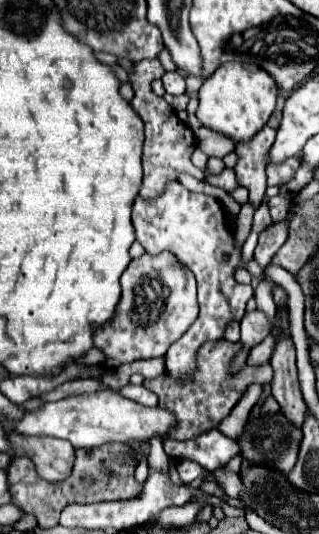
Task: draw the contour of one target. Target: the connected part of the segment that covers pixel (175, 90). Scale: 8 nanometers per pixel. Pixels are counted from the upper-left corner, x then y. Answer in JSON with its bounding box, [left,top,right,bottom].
[162,72,186,94]

